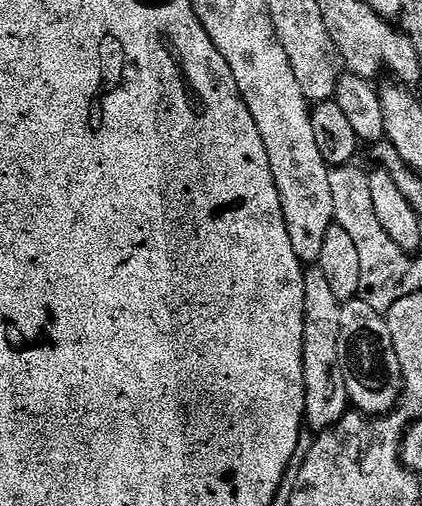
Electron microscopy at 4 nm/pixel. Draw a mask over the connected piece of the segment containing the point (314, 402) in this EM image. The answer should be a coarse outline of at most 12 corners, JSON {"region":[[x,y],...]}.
{"region":[[305,269],[305,423],[319,434],[350,408],[338,358],[341,301]]}

